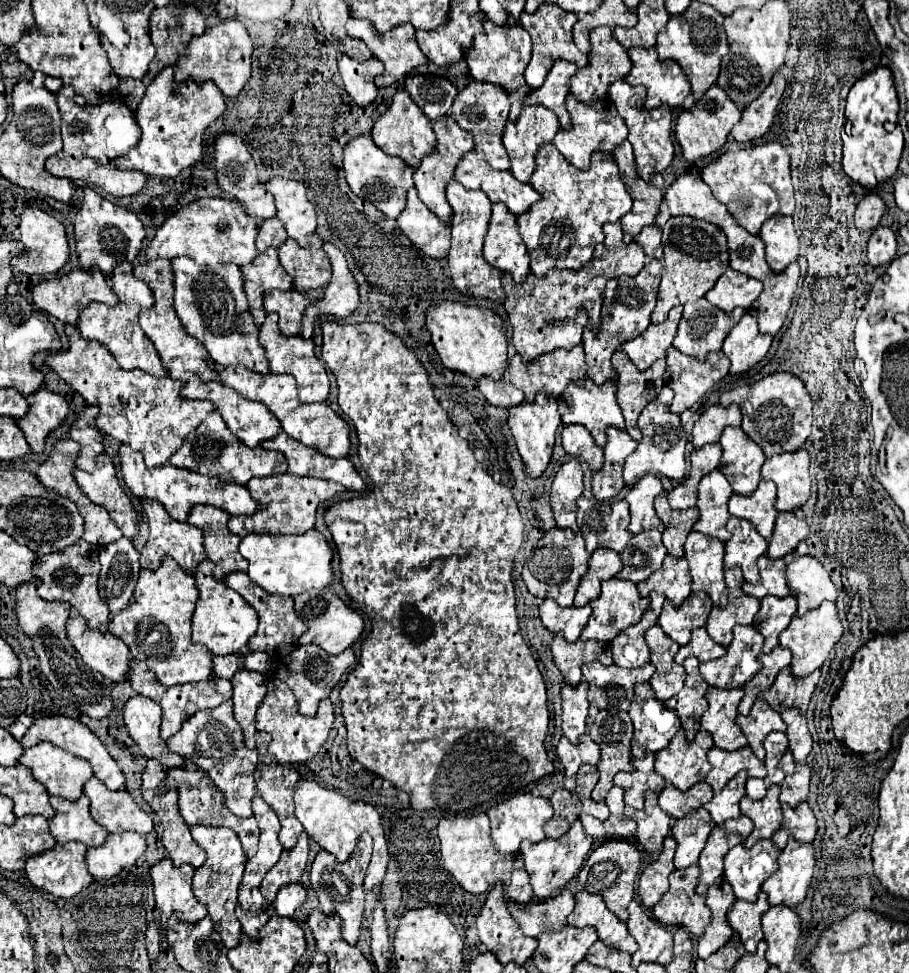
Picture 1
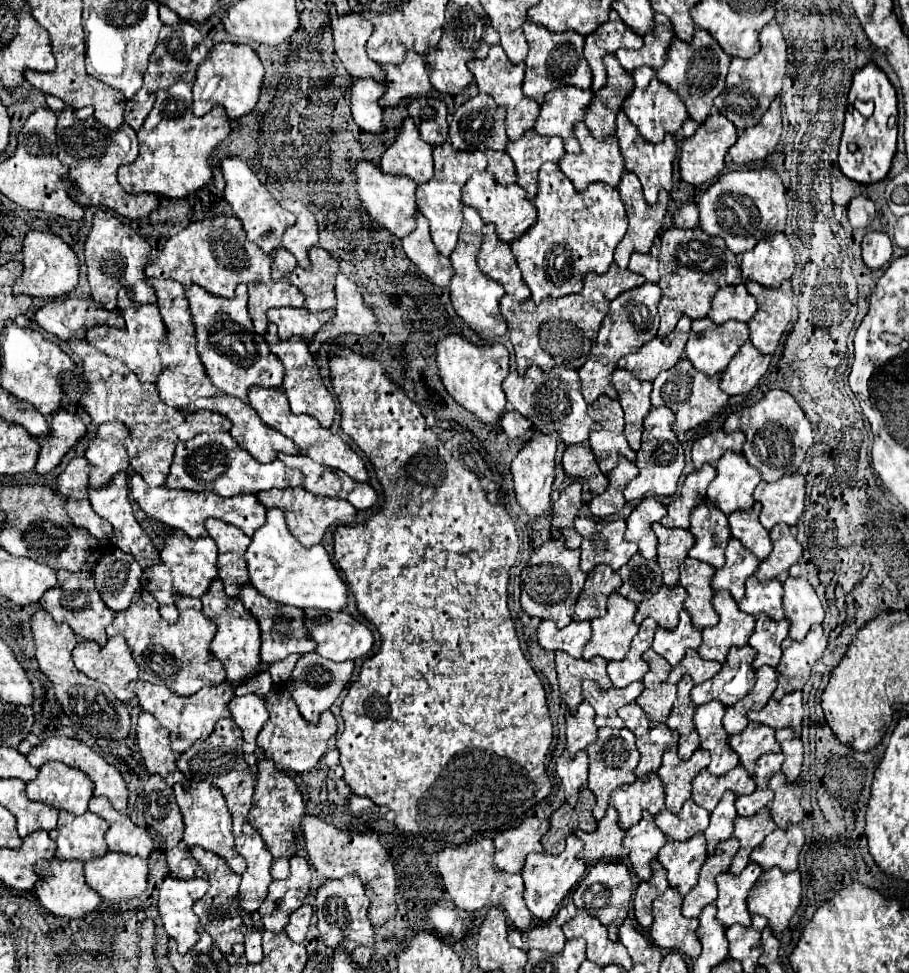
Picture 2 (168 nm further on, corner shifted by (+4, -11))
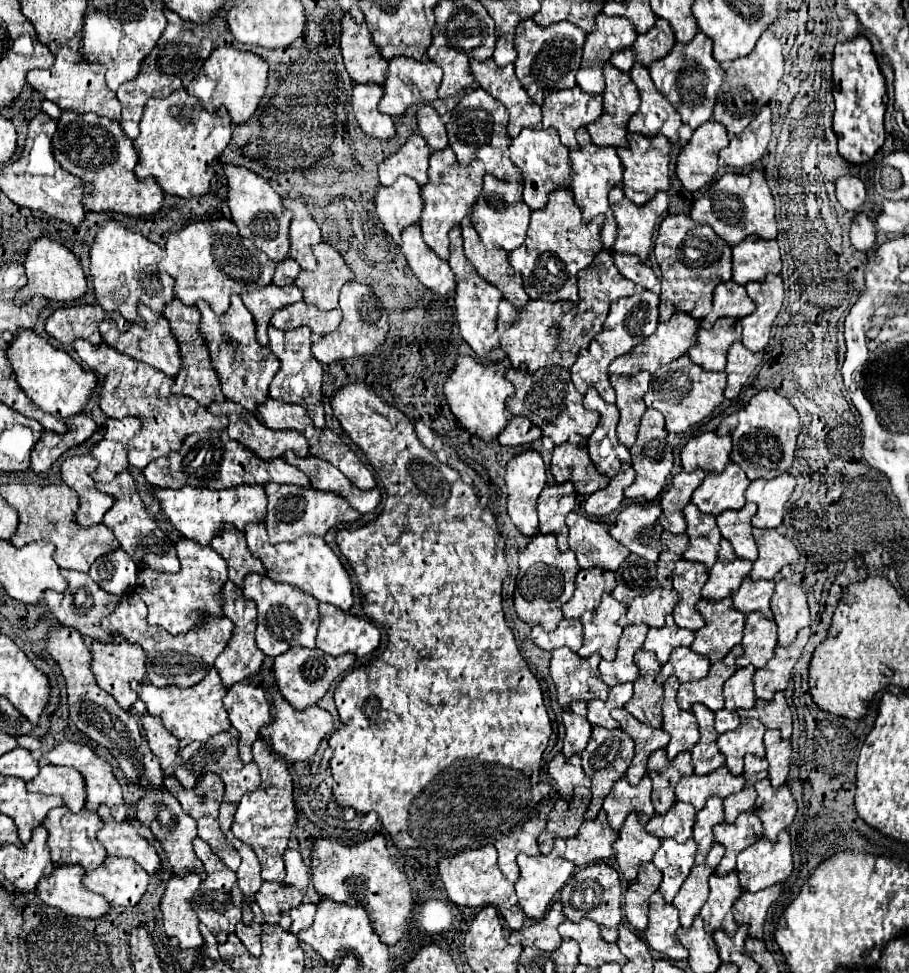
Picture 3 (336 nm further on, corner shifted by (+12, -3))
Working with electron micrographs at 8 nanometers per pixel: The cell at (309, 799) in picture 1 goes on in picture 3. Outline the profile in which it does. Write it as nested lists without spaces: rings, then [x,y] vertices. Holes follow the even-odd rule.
[[[375,834],[373,838],[353,846],[343,846],[341,842],[331,838],[313,840],[311,878],[315,890],[321,896],[335,902],[361,904],[369,912],[369,920],[381,942],[395,944],[403,936],[403,932],[407,932],[409,912],[413,908],[411,886],[407,882],[407,876],[391,862],[387,842],[381,834]]]

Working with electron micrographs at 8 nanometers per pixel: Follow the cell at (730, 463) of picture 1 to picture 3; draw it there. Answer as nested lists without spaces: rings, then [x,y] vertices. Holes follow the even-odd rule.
[[[729,462],[723,472],[709,472],[701,486],[693,492],[691,502],[707,514],[721,514],[723,510],[739,510],[745,504],[745,490],[749,486],[747,474],[739,464]]]

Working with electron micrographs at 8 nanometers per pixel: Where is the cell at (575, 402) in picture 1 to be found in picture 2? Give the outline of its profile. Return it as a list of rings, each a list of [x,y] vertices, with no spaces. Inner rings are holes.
[[[601,398],[601,414],[603,414],[601,430],[593,432],[595,446],[591,446],[603,474],[609,474],[617,466],[619,456],[625,456],[631,462],[637,460],[637,454],[629,448],[629,444],[623,436],[623,412],[613,414],[611,412],[613,404],[615,402]]]

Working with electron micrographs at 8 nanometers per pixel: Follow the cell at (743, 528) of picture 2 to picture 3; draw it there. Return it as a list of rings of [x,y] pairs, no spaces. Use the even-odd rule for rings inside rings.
[[[747,502],[741,510],[725,510],[717,516],[717,526],[721,536],[727,538],[739,558],[757,560],[757,544],[753,538],[751,518],[755,514],[755,504]]]

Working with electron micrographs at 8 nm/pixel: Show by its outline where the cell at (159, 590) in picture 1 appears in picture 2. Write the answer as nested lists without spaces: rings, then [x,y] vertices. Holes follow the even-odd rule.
[[[139,590],[133,596],[131,606],[125,612],[117,612],[115,620],[107,628],[107,636],[123,634],[133,650],[133,658],[141,668],[141,680],[151,684],[163,684],[179,696],[191,696],[205,686],[217,686],[225,680],[223,664],[211,654],[211,640],[217,632],[213,620],[203,616],[199,598],[179,596],[175,600],[179,608],[177,624],[167,624],[159,614],[159,604],[147,590]]]

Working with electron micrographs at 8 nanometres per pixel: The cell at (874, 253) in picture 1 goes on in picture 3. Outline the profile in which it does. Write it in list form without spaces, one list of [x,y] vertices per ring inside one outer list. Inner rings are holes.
[[[857,214],[857,218],[851,224],[851,242],[859,252],[867,252],[875,246],[875,224],[867,218],[867,214]]]

